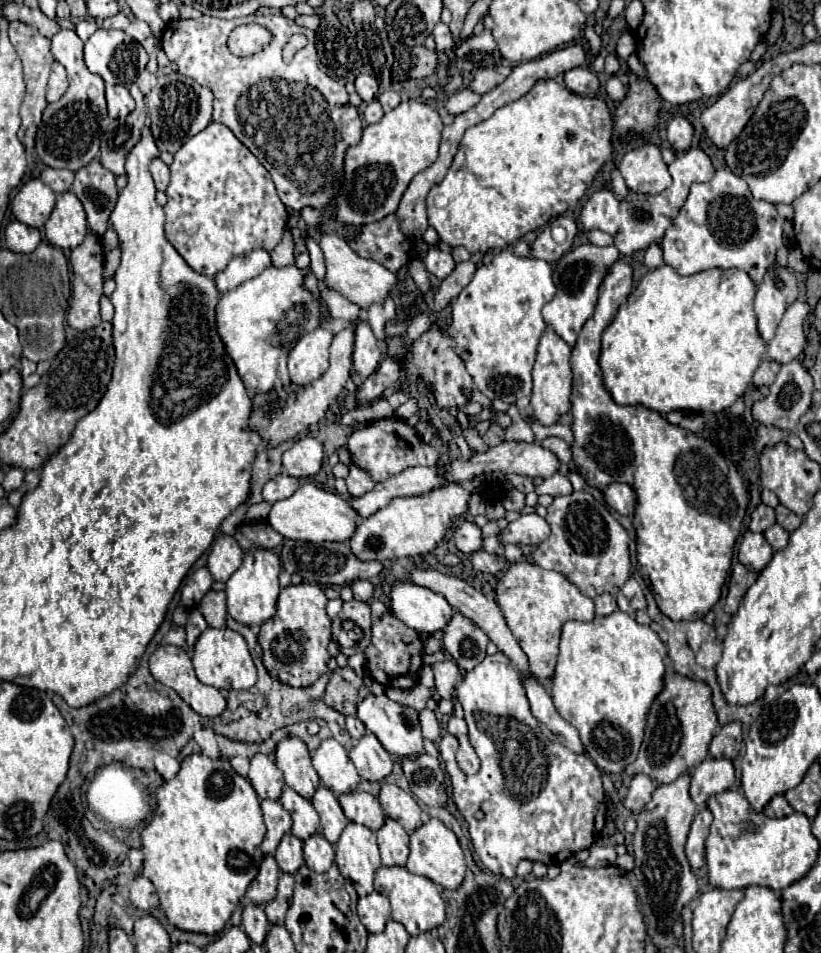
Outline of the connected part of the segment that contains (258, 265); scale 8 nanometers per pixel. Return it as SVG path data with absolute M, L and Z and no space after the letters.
M258 249L248 255L240 255L232 259L230 265L214 277L214 281L218 291L226 293L236 289L244 281L258 277L266 267L270 267L270 253L266 249Z

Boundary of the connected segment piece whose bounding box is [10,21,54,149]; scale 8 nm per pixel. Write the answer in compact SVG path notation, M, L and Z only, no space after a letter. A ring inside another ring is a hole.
M12 21L10 23L10 39L12 45L16 47L16 53L22 59L24 65L24 81L26 81L26 101L22 103L22 125L18 131L18 139L24 143L26 149L34 147L34 137L36 137L36 129L40 125L42 119L42 111L48 105L46 103L46 83L48 83L48 75L50 75L50 65L54 63L54 57L50 53L50 39L42 37L34 27L22 23L22 21Z

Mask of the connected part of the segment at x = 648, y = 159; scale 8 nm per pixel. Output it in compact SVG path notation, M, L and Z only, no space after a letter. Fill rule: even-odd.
M656 145L634 147L622 157L620 173L628 185L628 189L644 195L662 193L670 183L668 165L664 163L660 149Z

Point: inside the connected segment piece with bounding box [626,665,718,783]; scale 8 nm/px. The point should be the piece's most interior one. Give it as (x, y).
(681, 723)

